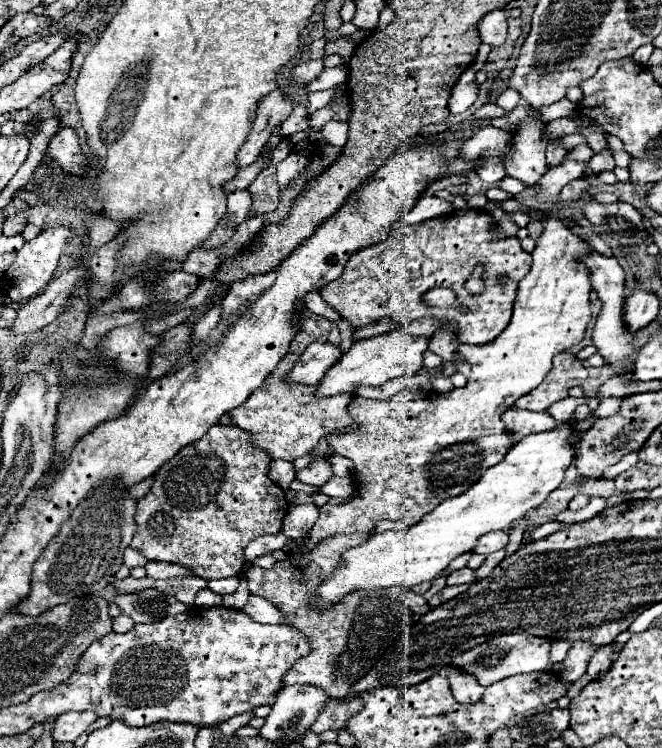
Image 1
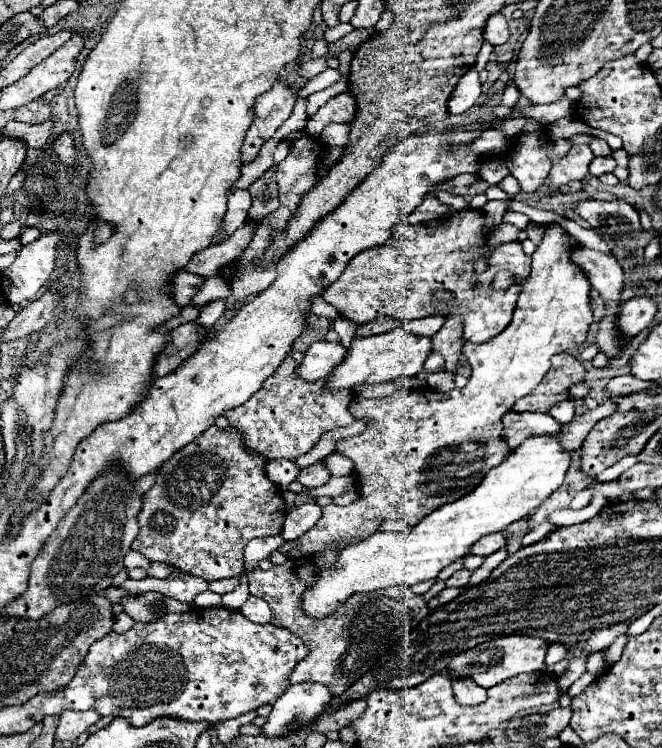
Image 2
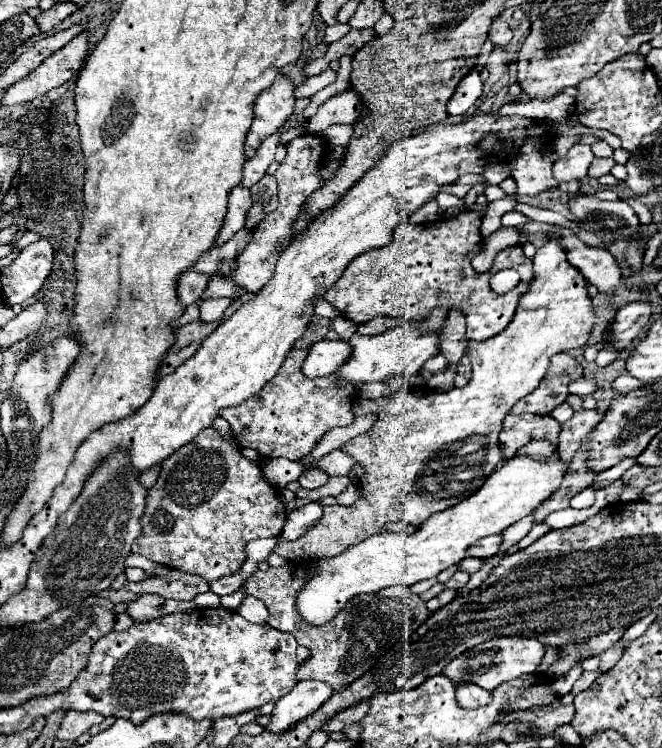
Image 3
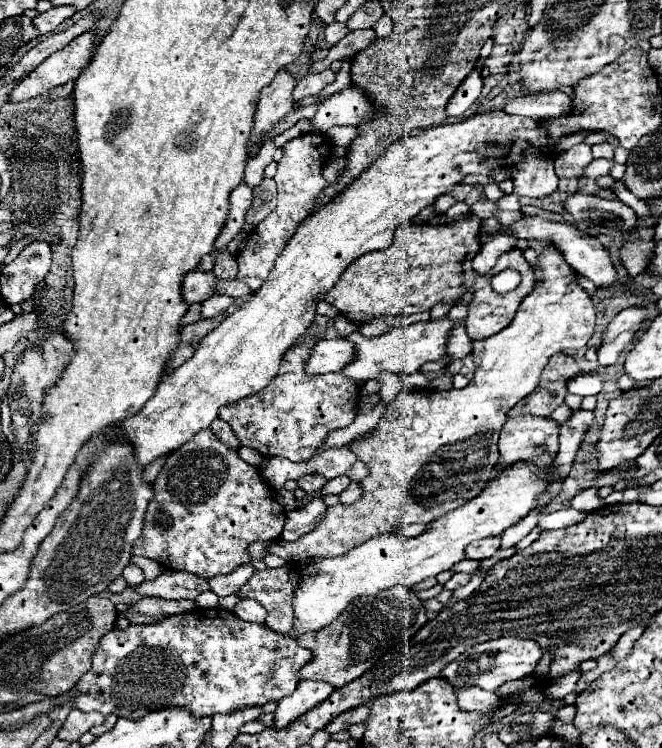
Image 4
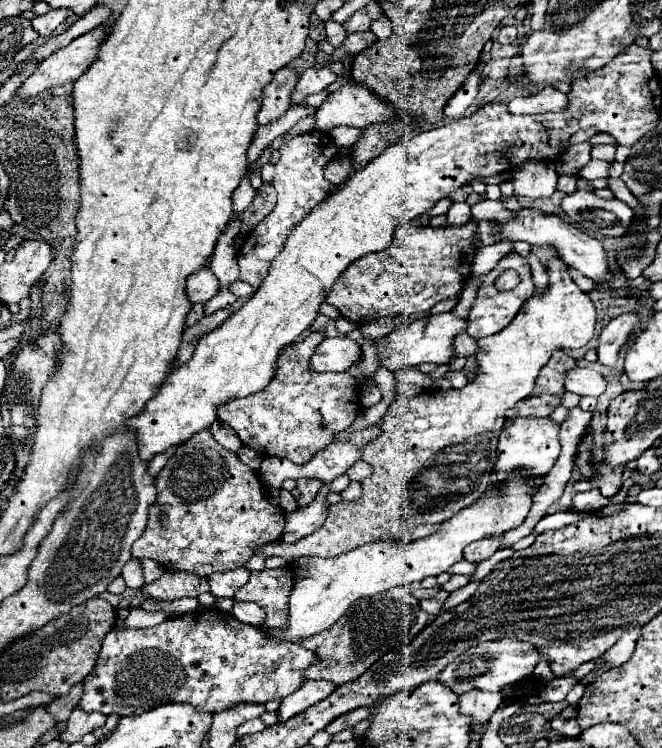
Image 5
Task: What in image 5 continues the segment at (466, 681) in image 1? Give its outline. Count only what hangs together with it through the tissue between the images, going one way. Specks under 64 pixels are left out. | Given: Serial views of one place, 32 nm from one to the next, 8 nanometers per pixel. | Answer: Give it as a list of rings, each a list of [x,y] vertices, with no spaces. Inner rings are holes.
[[[472,690],[460,696],[460,712],[466,716],[472,716],[472,730],[474,732],[484,732],[490,716],[496,712],[496,708],[502,704],[502,694],[490,694],[490,692],[480,692]]]

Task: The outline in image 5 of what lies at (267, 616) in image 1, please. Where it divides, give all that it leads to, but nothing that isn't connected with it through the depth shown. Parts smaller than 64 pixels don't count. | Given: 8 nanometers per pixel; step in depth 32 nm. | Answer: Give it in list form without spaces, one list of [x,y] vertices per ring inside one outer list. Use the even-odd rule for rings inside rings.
[[[234,602],[234,606],[232,606],[232,610],[230,610],[230,614],[236,618],[236,620],[240,620],[240,622],[244,622],[244,624],[252,624],[252,626],[260,626],[260,624],[264,624],[264,620],[266,620],[266,612],[264,612],[264,608],[260,608],[258,604],[254,604],[254,602]]]

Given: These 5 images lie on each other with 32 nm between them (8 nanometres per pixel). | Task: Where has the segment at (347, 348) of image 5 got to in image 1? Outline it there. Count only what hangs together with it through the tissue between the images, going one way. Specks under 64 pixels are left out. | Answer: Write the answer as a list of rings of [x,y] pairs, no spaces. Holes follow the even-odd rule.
[[[312,342],[304,352],[302,360],[296,362],[292,372],[288,374],[290,382],[302,382],[302,384],[316,384],[324,372],[340,358],[344,352],[340,346],[330,342]]]

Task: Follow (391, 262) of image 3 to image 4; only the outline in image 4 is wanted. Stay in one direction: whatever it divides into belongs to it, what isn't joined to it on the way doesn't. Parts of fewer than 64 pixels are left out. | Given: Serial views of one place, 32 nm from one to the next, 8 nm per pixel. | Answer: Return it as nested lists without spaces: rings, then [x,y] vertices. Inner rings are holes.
[[[468,216],[466,220],[452,222],[448,226],[402,224],[396,228],[394,242],[386,250],[368,252],[366,256],[354,260],[344,270],[344,274],[332,286],[332,290],[326,294],[324,300],[336,306],[344,318],[356,324],[366,324],[380,316],[408,316],[428,312],[432,306],[440,302],[458,304],[464,292],[470,290],[474,294],[474,300],[468,306],[470,312],[470,318],[466,320],[468,336],[472,340],[494,336],[496,332],[504,330],[504,326],[510,324],[524,296],[532,292],[534,272],[532,266],[526,262],[526,258],[520,254],[520,250],[510,250],[498,258],[494,270],[490,270],[484,276],[478,276],[470,266],[472,258],[478,254],[480,248],[478,232],[480,232],[480,220],[476,216]],[[506,268],[518,270],[522,282],[516,290],[498,294],[490,286],[490,280]]]

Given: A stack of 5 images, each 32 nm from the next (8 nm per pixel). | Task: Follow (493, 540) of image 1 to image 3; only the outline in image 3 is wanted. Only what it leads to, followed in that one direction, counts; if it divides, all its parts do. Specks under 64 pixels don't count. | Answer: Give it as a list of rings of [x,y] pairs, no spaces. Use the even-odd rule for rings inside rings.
[[[496,534],[496,536],[486,536],[486,538],[480,538],[480,542],[472,544],[468,548],[468,556],[474,556],[474,558],[492,558],[498,550],[500,550],[500,544],[502,544],[502,536]]]

